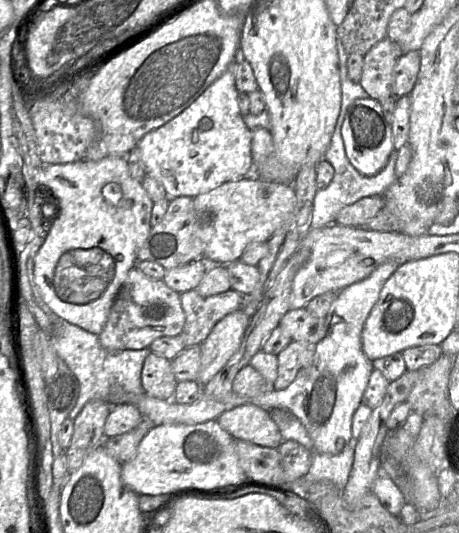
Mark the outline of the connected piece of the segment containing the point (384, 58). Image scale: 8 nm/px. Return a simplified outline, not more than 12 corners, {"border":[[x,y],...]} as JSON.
{"border":[[385,37],[364,56],[359,84],[372,99],[396,97],[393,70],[403,54]]}

